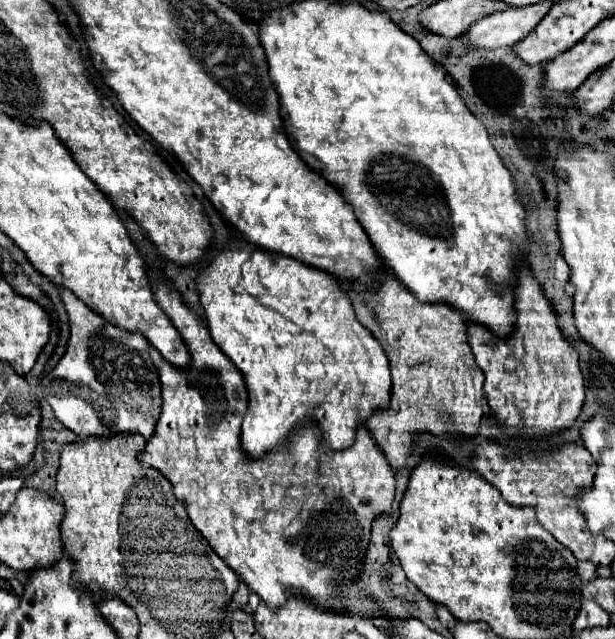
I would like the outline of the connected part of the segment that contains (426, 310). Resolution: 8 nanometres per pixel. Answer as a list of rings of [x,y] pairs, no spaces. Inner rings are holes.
[[[384,273],[376,293],[358,295],[348,291],[358,321],[376,337],[390,357],[392,399],[390,407],[376,411],[366,429],[394,471],[404,471],[414,449],[416,433],[430,433],[442,439],[476,437],[484,415],[484,373],[474,361],[468,345],[466,323],[460,311],[448,305],[420,303],[392,273]]]

